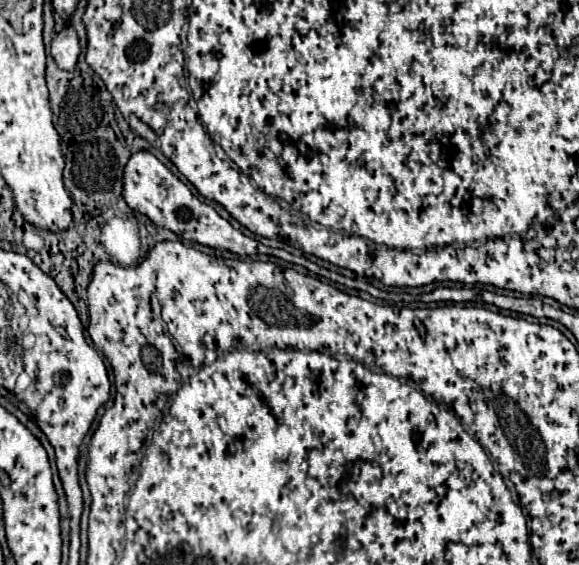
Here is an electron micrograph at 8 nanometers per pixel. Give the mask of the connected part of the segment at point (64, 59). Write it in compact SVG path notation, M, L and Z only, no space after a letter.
M66 28L66 32L56 34L52 40L52 46L50 46L50 54L52 54L58 68L72 70L78 54L80 54L80 44L78 44L76 32Z

